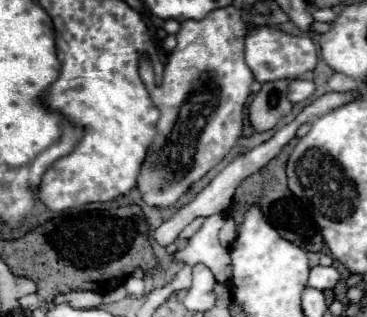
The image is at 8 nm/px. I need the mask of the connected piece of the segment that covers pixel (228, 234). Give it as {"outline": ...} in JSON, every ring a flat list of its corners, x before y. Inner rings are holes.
{"outline":[[231,203,227,209,228,214,226,218,226,223,221,228,220,233,219,233,220,242,225,247,229,247,234,242,237,236,237,225,235,224,231,216,233,204,234,203]]}

